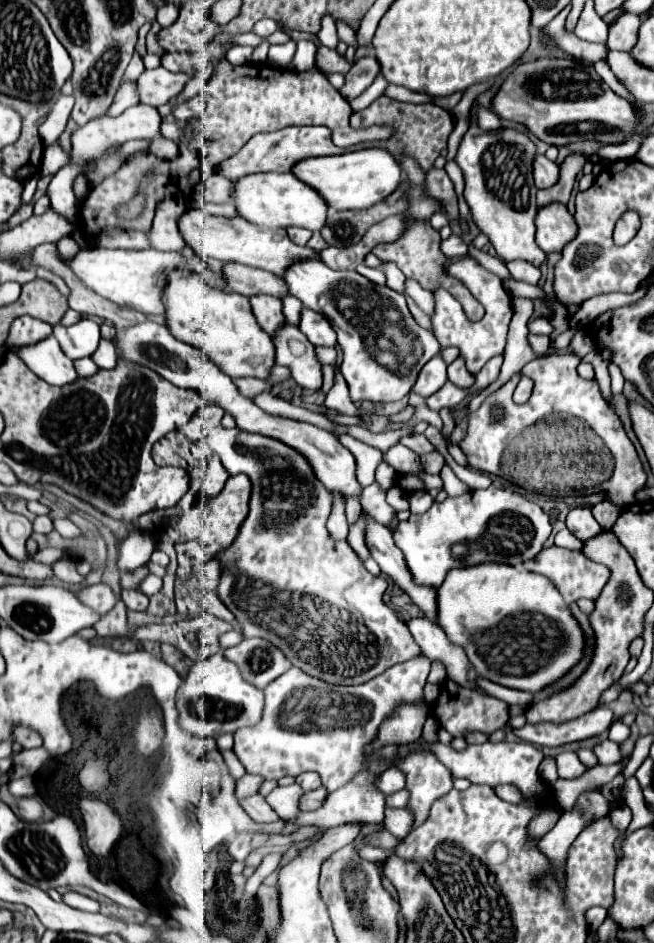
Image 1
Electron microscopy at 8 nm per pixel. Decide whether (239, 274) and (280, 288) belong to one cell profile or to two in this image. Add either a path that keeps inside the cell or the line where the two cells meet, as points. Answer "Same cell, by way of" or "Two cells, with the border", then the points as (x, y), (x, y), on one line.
Same cell, by way of (259, 283)

